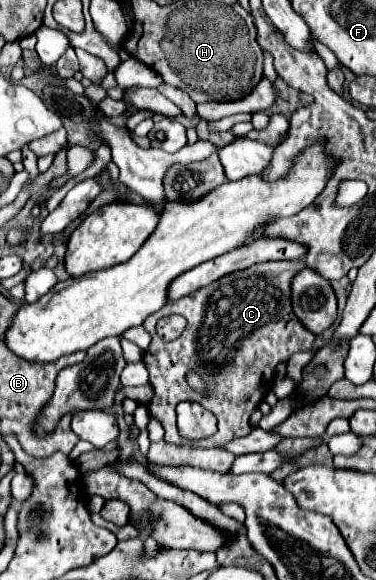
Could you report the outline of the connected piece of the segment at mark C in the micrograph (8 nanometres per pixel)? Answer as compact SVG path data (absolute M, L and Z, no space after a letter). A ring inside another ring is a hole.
M261 236L241 248L235 248L233 252L207 260L207 264L185 272L179 280L175 280L175 284L171 284L171 300L175 302L167 302L167 308L161 308L143 322L145 330L153 336L151 346L143 354L143 364L149 370L149 380L155 390L149 412L163 424L165 440L171 440L173 444L217 448L219 444L227 444L229 440L251 432L249 416L265 398L265 392L273 388L275 366L289 360L293 352L311 350L315 342L315 334L307 332L291 308L291 280L305 268L305 262L299 260L305 258L305 254L305 244L281 236ZM239 268L247 270L235 272ZM171 314L185 316L187 328L177 340L163 344L163 338L155 332L155 324L159 318ZM189 370L195 370L203 378L207 394L191 390L187 384ZM181 400L193 400L211 410L217 416L219 430L203 440L185 440L179 436L175 406Z

